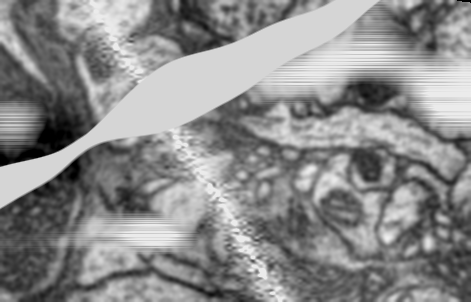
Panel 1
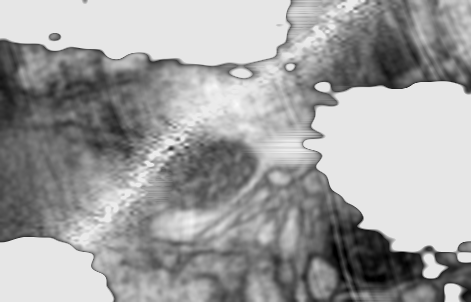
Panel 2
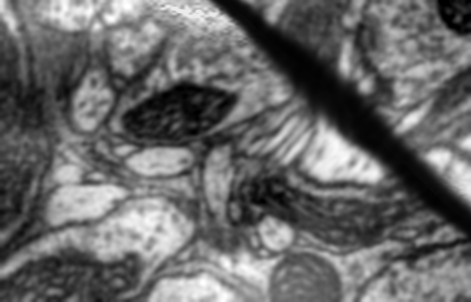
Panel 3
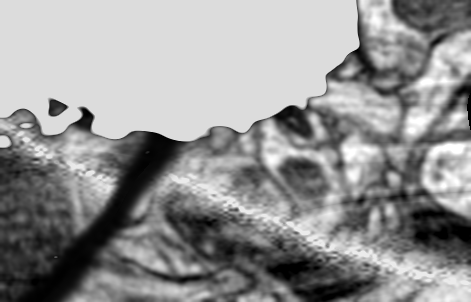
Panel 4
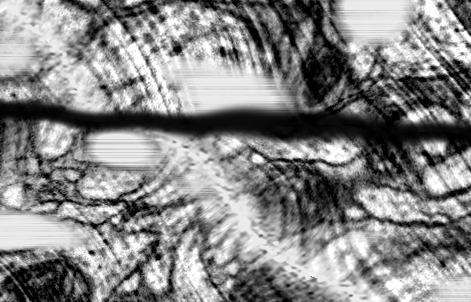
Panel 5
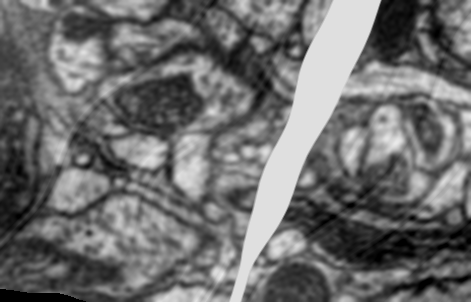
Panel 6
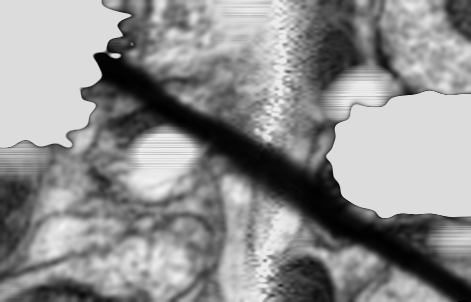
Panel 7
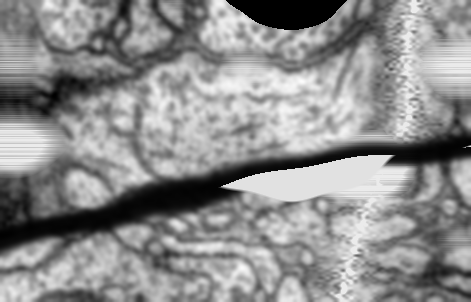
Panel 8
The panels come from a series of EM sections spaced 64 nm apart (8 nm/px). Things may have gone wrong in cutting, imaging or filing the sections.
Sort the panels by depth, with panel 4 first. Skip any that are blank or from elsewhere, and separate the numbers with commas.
4, 1, 6, 3, 7, 2, 5, 8

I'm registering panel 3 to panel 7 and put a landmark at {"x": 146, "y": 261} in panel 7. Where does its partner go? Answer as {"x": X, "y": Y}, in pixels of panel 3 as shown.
{"x": 138, "y": 225}

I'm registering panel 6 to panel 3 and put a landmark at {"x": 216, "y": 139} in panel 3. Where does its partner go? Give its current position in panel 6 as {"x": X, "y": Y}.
{"x": 185, "y": 143}

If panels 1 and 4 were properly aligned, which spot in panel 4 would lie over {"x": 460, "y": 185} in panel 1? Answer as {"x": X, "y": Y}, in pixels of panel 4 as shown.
{"x": 404, "y": 137}

